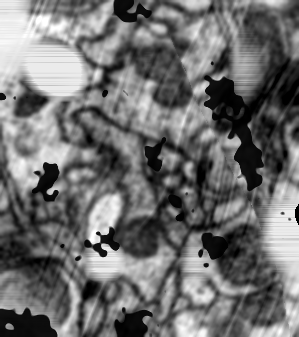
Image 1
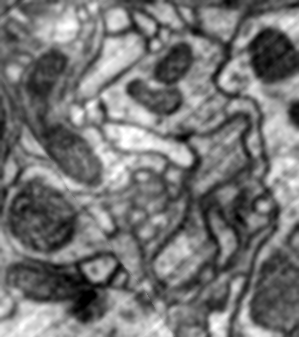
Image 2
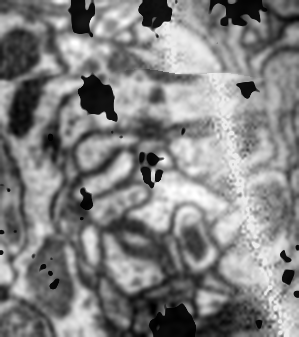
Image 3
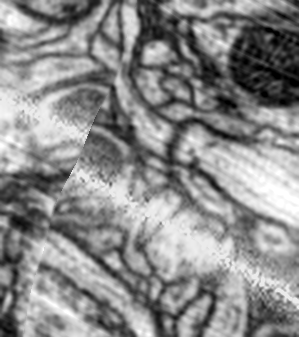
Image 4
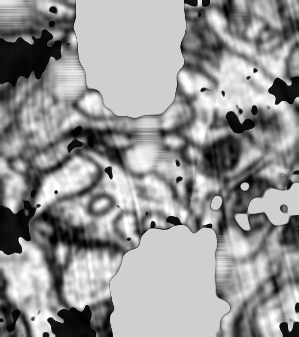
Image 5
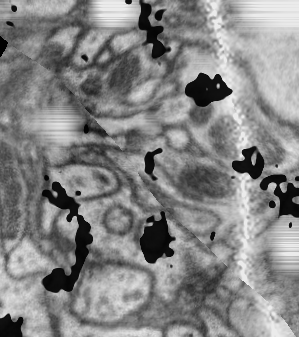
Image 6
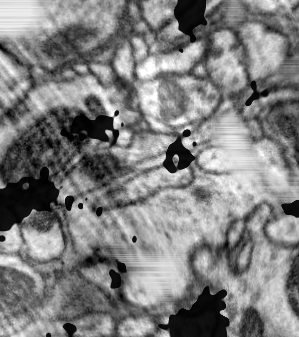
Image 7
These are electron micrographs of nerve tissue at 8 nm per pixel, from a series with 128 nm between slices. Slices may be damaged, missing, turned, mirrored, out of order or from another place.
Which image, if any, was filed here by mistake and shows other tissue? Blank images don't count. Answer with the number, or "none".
4

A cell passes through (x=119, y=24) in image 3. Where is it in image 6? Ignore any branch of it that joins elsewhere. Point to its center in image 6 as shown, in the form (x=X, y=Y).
(x=90, y=44)

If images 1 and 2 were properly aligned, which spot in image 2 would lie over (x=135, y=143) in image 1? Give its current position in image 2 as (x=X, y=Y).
(x=190, y=143)

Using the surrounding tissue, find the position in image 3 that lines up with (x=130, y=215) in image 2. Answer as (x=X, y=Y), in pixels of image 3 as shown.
(x=200, y=210)

